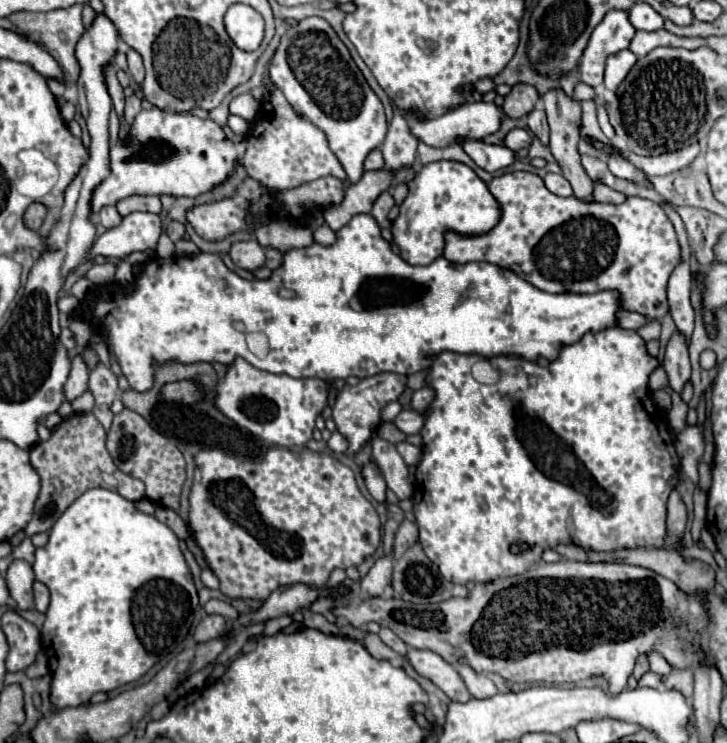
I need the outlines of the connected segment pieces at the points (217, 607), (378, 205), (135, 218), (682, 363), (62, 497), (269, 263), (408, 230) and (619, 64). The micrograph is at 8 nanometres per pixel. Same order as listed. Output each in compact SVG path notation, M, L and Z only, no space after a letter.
M209 600L209 602L205 604L205 612L207 612L207 614L219 614L219 616L223 616L223 618L227 618L227 620L235 620L235 618L239 616L239 612L237 612L231 604L221 602L221 600Z
M391 190L381 192L381 194L379 194L379 198L375 200L373 210L371 210L371 216L379 222L379 226L383 226L383 228L391 226L391 224L389 224L389 220L387 220L387 214L389 214L389 210L391 210L391 206L393 206L393 204L395 204L395 202L393 202L393 194L391 194Z
M135 212L123 218L123 222L117 228L107 230L103 236L99 236L87 258L93 260L95 256L105 256L105 258L125 258L131 252L145 252L145 250L155 250L157 240L161 234L161 218L157 214L149 212Z
M675 332L667 344L663 368L669 376L669 384L675 392L681 392L685 382L691 376L691 364L689 364L689 346L681 332Z
M75 412L51 432L51 438L35 444L29 450L31 466L41 476L41 492L35 502L33 518L25 526L25 534L33 536L39 532L49 532L57 518L87 490L91 488L107 488L121 494L127 500L139 502L145 498L145 484L137 478L123 474L111 460L109 450L105 446L105 430L93 414Z
M265 248L265 256L267 256L265 266L267 266L269 270L275 270L275 268L279 268L279 266L281 266L283 254L281 254L279 250L275 250L275 248Z
M431 162L423 166L415 178L409 182L409 194L401 204L399 216L391 226L393 242L399 246L399 254L409 264L431 264L435 258L443 256L443 232L455 230L459 234L485 234L499 220L499 204L491 198L485 182L461 162Z
M621 50L617 54L611 54L605 64L605 88L617 90L617 86L625 80L627 72L637 62L637 56L631 50Z

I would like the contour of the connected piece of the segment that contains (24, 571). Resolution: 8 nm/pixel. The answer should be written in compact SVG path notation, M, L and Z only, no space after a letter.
M13 560L7 570L5 580L17 608L31 610L33 608L33 582L35 582L31 564L25 560Z

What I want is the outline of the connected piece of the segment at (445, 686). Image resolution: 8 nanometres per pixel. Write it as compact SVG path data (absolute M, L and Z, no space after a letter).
M409 650L407 652L409 662L413 664L413 668L429 678L435 686L439 686L453 702L469 702L471 694L463 682L463 678L459 676L459 672L447 664L441 656L437 656L435 652L429 650Z

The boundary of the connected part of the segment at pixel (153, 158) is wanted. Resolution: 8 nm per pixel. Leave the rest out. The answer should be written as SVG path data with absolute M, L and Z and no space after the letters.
M159 108L141 110L129 124L129 132L111 148L109 170L111 174L93 190L91 196L91 216L99 214L103 206L115 206L119 200L129 196L175 196L175 198L197 198L199 194L211 192L215 186L225 182L235 174L239 158L245 154L245 140L235 142L225 136L225 132L213 120L203 120L193 114L173 114Z

